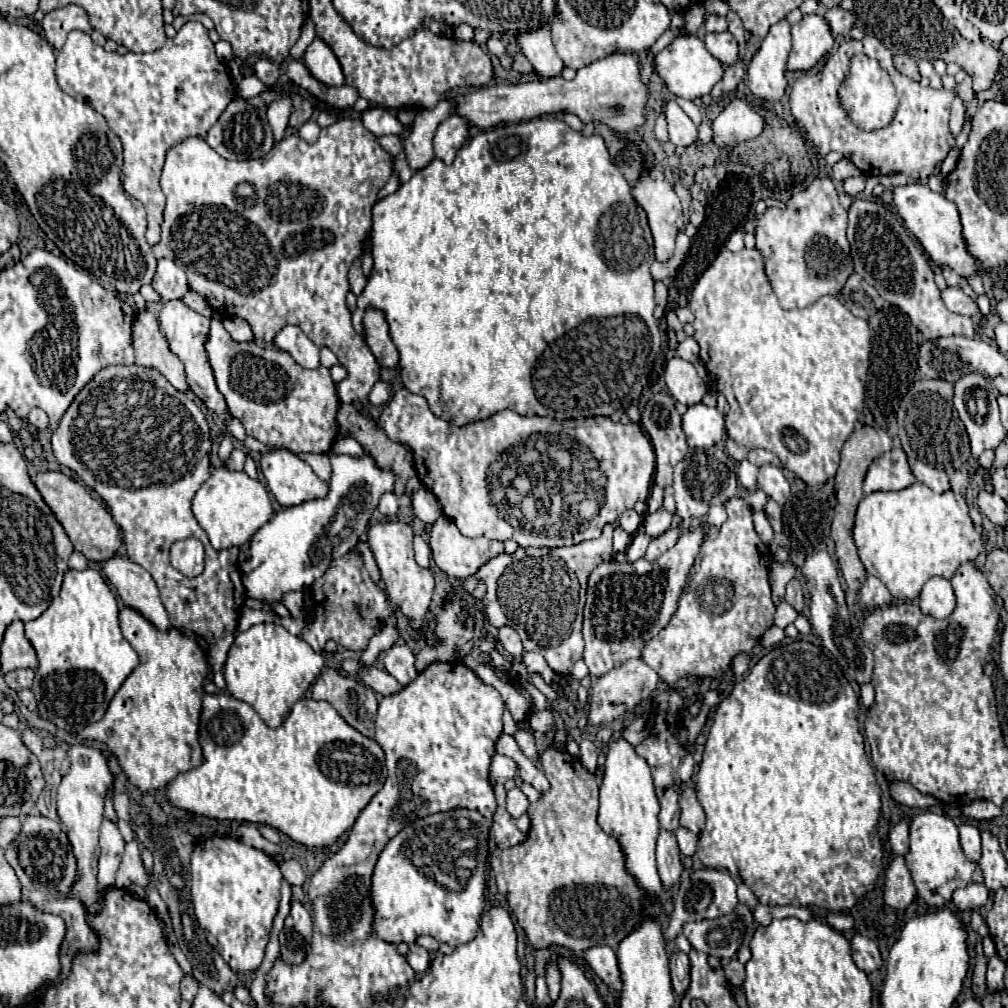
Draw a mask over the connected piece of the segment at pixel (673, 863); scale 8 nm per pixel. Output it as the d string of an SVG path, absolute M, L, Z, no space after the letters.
M661 830L657 838L657 872L665 890L671 890L679 882L679 876L683 872L675 834L665 830Z

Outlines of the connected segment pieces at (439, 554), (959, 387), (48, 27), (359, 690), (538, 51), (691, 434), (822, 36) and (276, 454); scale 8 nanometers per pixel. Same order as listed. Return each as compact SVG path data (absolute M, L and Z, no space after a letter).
M447 516L437 518L437 522L433 524L433 530L429 536L429 546L433 550L435 564L449 578L457 578L457 580L467 580L469 576L473 576L477 572L477 568L481 568L481 564L487 564L491 558L495 558L497 554L503 552L503 542L489 540L489 538L467 538L457 530L453 520L449 520Z
M965 374L961 376L961 380L955 382L955 392L953 392L953 404L959 412L961 422L965 424L965 430L969 434L971 440L971 455L978 459L979 454L987 448L997 448L997 444L1007 436L1007 430L1001 426L999 420L999 406L997 406L997 390L991 384L991 380L987 380L981 374Z
M70 4L45 14L42 27L47 42L57 50L65 44L65 38L71 30L81 30L87 34L93 32L87 12L77 4Z
M323 668L311 686L311 698L329 702L341 718L363 736L375 736L377 698L375 692L357 678L341 676L333 668Z
M543 24L541 28L529 30L529 32L517 32L515 40L537 74L545 78L561 76L563 64L561 64L561 58L555 54L549 24Z
M699 402L683 414L683 432L689 448L711 448L725 436L725 416Z
M819 12L803 16L791 26L791 34L793 48L789 52L787 70L809 70L833 48L833 32Z
M277 448L263 452L259 466L267 480L267 488L285 508L327 494L327 484L321 482L311 466L291 450Z

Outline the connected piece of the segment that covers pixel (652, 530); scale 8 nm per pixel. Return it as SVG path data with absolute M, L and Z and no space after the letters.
M659 508L657 512L645 514L645 516L643 516L643 528L645 528L645 534L651 536L651 538L663 534L669 526L671 526L671 514L669 514L665 508Z

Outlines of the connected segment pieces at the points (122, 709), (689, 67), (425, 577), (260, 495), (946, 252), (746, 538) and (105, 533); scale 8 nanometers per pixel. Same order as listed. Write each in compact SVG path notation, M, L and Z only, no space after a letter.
M131 606L119 610L119 622L123 636L131 642L133 650L139 654L139 666L121 684L121 688L109 702L109 708L101 718L101 722L85 726L81 732L77 732L77 738L97 740L107 744L107 748L119 760L119 766L127 774L129 782L139 786L143 792L149 792L159 786L165 786L177 774L199 766L203 760L201 746L197 742L197 730L199 730L199 714L203 698L203 680L207 676L209 664L197 642L191 642L179 630L155 628L141 612L137 612Z
M695 34L677 36L663 52L655 56L655 68L657 68L657 74L663 78L663 82L667 84L667 88L675 96L681 96L685 100L709 96L711 88L721 80L725 72L723 64L713 54L709 54L709 50L705 48L705 42Z
M375 522L371 524L367 532L367 544L375 556L375 562L381 570L381 580L385 582L385 590L389 596L389 602L411 620L411 626L415 630L421 628L425 612L431 604L433 594L433 574L425 568L421 568L413 558L413 530L409 524L403 522Z
M227 466L211 470L209 480L197 490L193 498L193 514L199 526L207 532L211 546L223 550L229 546L247 544L253 534L271 518L273 508L267 490L259 480L251 480L245 472L233 472Z
M905 184L893 188L893 204L897 206L897 212L903 218L905 226L917 236L917 240L921 242L921 246L935 264L947 264L959 276L979 274L975 260L965 252L959 212L953 202L949 202L943 194L931 192L925 184Z
M737 496L729 498L725 502L725 510L727 510L727 522L721 526L709 526L705 532L703 544L699 548L695 564L689 570L689 578L683 588L675 614L671 616L669 624L643 648L641 658L669 686L673 686L679 678L687 674L705 678L727 672L731 668L731 660L739 652L751 652L753 646L763 636L763 632L773 626L775 606L771 602L771 588L767 580L769 564L773 560L771 552L757 536L751 520L751 506L743 498Z
M39 472L39 474L33 474L31 480L41 492L45 504L49 504L49 508L65 528L77 552L81 552L87 560L93 560L93 562L103 562L117 552L117 548L121 546L117 522L113 520L113 516L105 506L97 504L97 500L93 500L87 494L87 490L81 484L73 482L63 472Z

